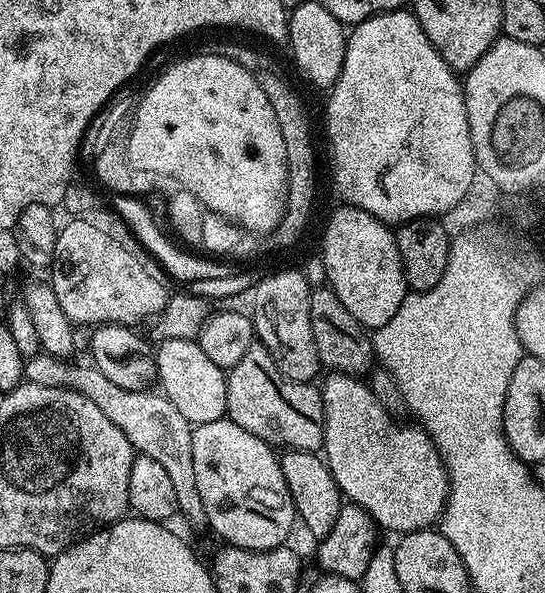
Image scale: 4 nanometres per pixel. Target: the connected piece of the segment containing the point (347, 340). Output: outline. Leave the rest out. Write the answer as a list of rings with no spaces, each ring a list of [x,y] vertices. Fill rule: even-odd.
[[[329,287],[312,288],[309,323],[313,323],[313,343],[317,343],[319,364],[324,370],[331,369],[327,371],[335,375],[367,375],[372,372],[376,356],[368,330],[357,323],[353,315],[349,315],[345,303],[341,303],[341,299],[337,299],[337,295]]]

